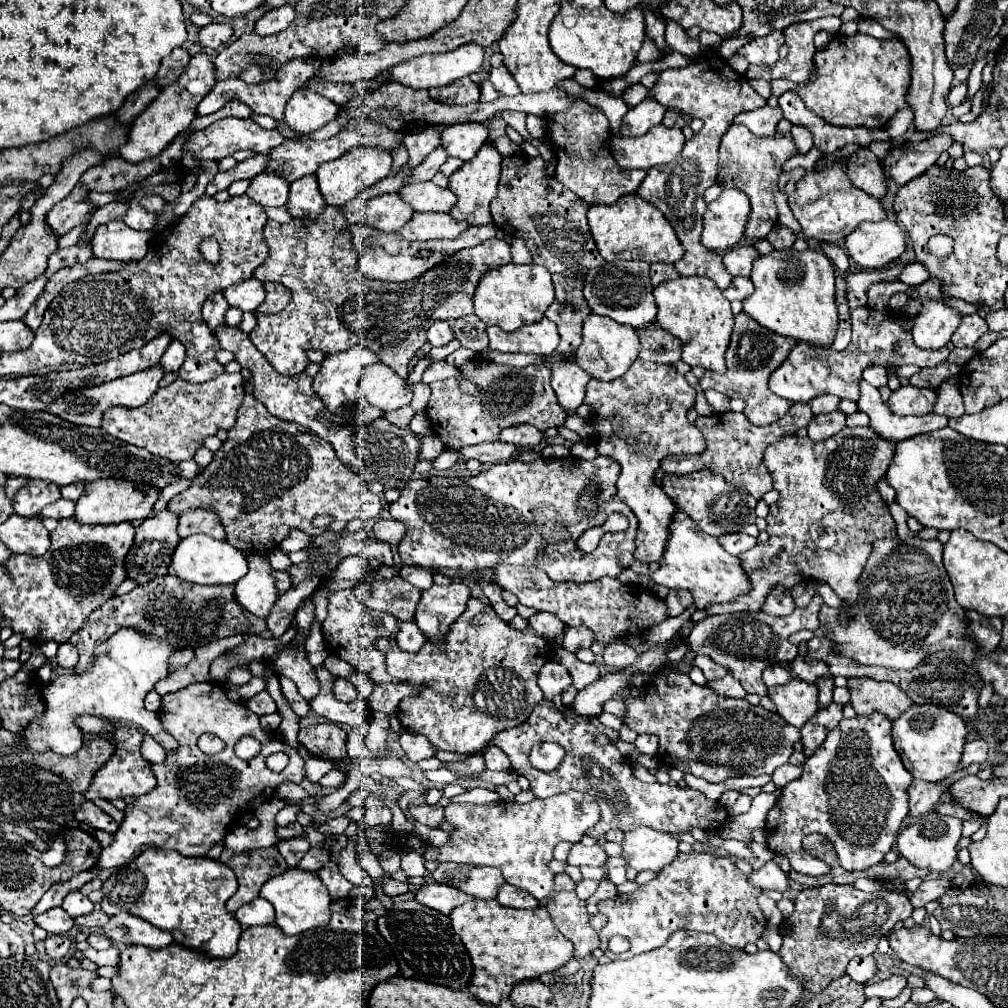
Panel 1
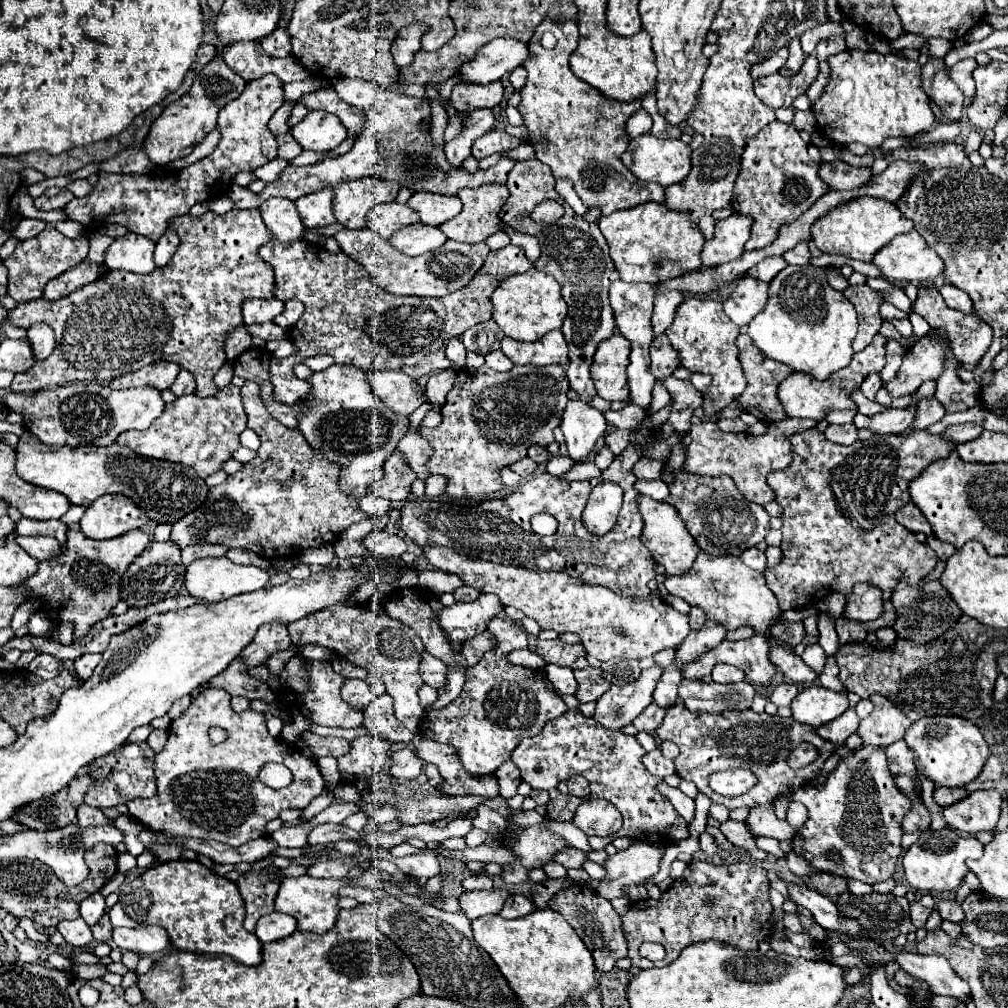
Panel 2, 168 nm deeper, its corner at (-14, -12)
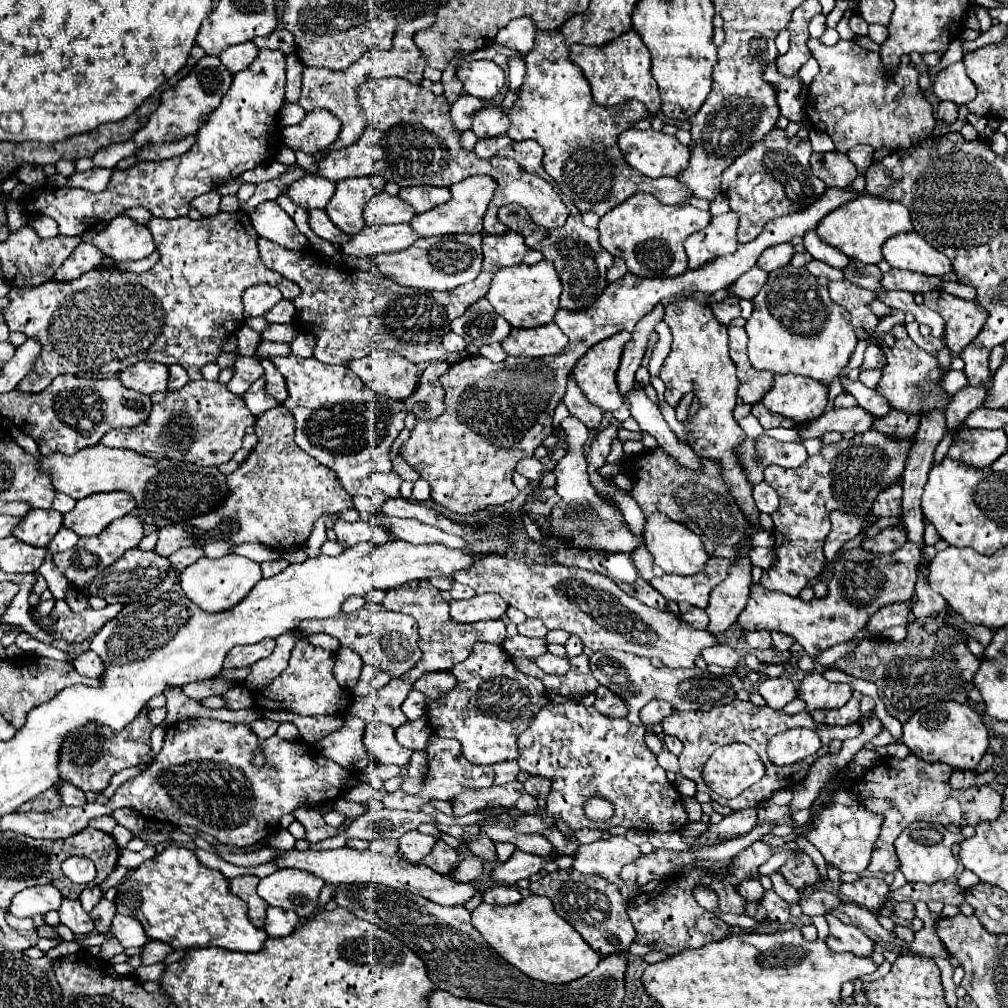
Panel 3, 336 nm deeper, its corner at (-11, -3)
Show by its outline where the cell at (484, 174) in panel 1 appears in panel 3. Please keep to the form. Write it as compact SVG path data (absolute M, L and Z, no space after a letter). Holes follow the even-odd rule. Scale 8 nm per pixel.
M467 177L449 187L451 199L427 213L415 215L409 225L415 229L419 237L433 237L433 235L449 235L449 233L481 233L483 231L483 213L495 193L495 181L491 177Z

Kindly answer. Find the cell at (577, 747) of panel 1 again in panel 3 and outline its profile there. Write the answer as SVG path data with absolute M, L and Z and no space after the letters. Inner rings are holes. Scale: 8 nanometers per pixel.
M565 701L561 705L547 703L533 723L519 735L519 767L529 775L539 775L551 781L551 795L547 797L547 817L563 819L573 830L607 829L611 825L625 825L629 829L643 829L647 833L657 831L679 831L687 813L683 809L681 795L675 785L667 779L665 771L659 767L657 757L645 745L645 727L633 725L627 719L615 719L599 715L595 707L585 707L579 701ZM587 797L607 797L615 805L615 817L611 821L591 821L583 813Z

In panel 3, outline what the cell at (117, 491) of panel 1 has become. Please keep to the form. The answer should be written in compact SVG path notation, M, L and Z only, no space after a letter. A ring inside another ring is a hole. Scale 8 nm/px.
M111 491L83 497L73 511L63 515L63 525L73 529L79 537L99 535L113 519L129 515L135 509L135 499L129 493Z

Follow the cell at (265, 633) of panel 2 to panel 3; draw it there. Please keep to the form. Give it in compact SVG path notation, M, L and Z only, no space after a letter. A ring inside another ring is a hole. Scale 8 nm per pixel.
M265 639L261 643L255 645L245 645L245 647L235 647L227 653L225 657L225 669L229 667L251 667L255 661L265 659L267 655L271 655L275 649L275 641L273 639Z

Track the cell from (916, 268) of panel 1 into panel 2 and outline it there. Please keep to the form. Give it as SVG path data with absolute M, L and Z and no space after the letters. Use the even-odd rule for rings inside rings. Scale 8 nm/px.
M934 286L918 290L918 298L914 302L914 312L918 312L930 326L946 330L946 334L950 338L950 346L952 346L954 356L958 358L958 362L976 366L982 360L982 356L986 354L986 350L992 342L992 328L986 322L982 322L976 314L964 314L964 312L948 308L944 304L944 298L940 296L938 288L934 288Z

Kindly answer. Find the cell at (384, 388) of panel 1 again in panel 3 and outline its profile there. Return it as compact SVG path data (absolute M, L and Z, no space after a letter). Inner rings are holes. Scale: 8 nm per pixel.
M375 351L363 359L347 361L347 367L375 393L395 401L409 397L415 391L419 379L417 365L391 351Z

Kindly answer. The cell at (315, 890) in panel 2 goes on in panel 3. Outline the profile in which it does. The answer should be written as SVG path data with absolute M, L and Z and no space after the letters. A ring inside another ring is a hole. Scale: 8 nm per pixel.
M277 869L273 875L259 881L257 893L269 905L291 909L301 919L307 919L317 909L317 897L323 885L325 883L313 873L301 869Z

